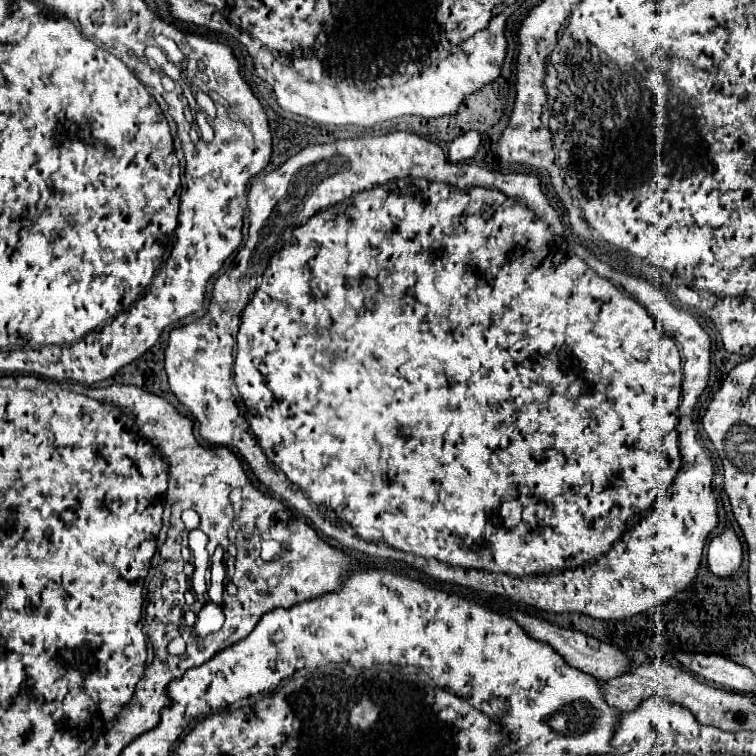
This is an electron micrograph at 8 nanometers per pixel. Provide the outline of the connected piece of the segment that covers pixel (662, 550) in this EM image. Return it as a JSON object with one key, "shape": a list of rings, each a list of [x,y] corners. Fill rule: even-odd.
{"shape":[[[392,132],[392,134],[384,134],[384,136],[362,136],[362,138],[356,138],[356,140],[338,140],[338,142],[330,142],[330,144],[308,146],[308,148],[300,150],[296,156],[288,158],[278,170],[274,170],[274,172],[270,172],[270,174],[260,174],[260,176],[256,176],[256,178],[252,180],[252,186],[250,186],[250,192],[248,192],[248,224],[250,224],[250,226],[248,226],[248,240],[246,240],[244,248],[238,250],[238,254],[236,254],[236,258],[234,258],[232,266],[216,280],[214,292],[212,292],[212,300],[210,300],[210,306],[208,306],[208,312],[202,316],[202,320],[192,322],[192,324],[186,324],[186,326],[182,326],[182,328],[174,328],[174,330],[170,332],[170,342],[168,342],[168,348],[166,348],[166,362],[164,362],[164,370],[166,370],[166,374],[168,374],[170,390],[174,392],[174,396],[178,398],[178,402],[198,420],[198,432],[200,432],[200,436],[202,436],[208,444],[214,444],[214,446],[232,446],[232,448],[236,448],[236,450],[242,454],[242,458],[250,464],[252,472],[258,476],[258,480],[260,480],[262,484],[266,484],[274,494],[280,494],[286,502],[290,502],[294,508],[298,508],[302,514],[306,514],[326,536],[338,540],[338,542],[340,542],[342,546],[346,546],[346,548],[354,548],[354,550],[358,550],[358,552],[362,552],[362,554],[370,554],[370,556],[384,556],[384,558],[404,560],[406,564],[412,564],[412,566],[424,570],[426,574],[430,574],[430,576],[434,576],[434,578],[438,578],[438,580],[452,582],[452,584],[460,584],[460,586],[470,586],[470,588],[476,588],[476,590],[486,590],[486,592],[492,592],[492,594],[500,594],[500,596],[510,598],[510,600],[514,600],[514,602],[524,602],[524,604],[536,606],[536,608],[540,608],[540,610],[548,610],[548,612],[582,612],[582,614],[588,614],[588,616],[598,618],[598,620],[622,620],[622,618],[630,618],[630,616],[634,616],[634,614],[646,612],[646,610],[650,610],[650,608],[654,608],[654,606],[658,606],[658,604],[664,604],[664,602],[670,600],[674,594],[686,590],[686,588],[692,584],[692,580],[696,578],[696,570],[698,570],[698,566],[700,566],[700,558],[702,558],[704,544],[706,544],[708,536],[710,536],[710,534],[716,530],[716,526],[718,526],[716,496],[714,496],[714,492],[712,492],[712,472],[714,472],[714,470],[712,470],[712,462],[710,462],[708,454],[706,454],[706,452],[698,446],[698,442],[696,442],[696,430],[694,430],[694,422],[692,422],[692,408],[694,408],[698,396],[704,392],[704,388],[706,388],[706,384],[708,384],[708,374],[710,374],[710,338],[708,338],[708,334],[702,330],[702,326],[696,322],[696,318],[694,318],[692,314],[688,314],[686,310],[678,310],[678,308],[670,306],[668,302],[662,302],[662,304],[660,304],[658,298],[662,298],[662,294],[656,292],[656,288],[652,288],[648,282],[644,282],[644,280],[640,280],[640,278],[636,278],[636,276],[630,276],[630,274],[616,272],[616,270],[612,270],[608,264],[604,264],[604,262],[600,262],[600,260],[598,260],[598,262],[588,262],[588,264],[586,264],[586,262],[582,262],[582,260],[580,260],[578,256],[574,256],[574,254],[572,254],[572,256],[562,256],[562,258],[558,258],[558,248],[556,248],[556,244],[554,244],[554,236],[550,234],[548,226],[546,226],[542,220],[544,220],[548,226],[562,226],[562,224],[560,224],[560,218],[558,218],[558,214],[556,214],[556,210],[548,204],[548,198],[544,196],[544,192],[542,192],[542,188],[540,188],[540,180],[538,180],[534,174],[518,174],[518,172],[500,174],[500,172],[490,172],[488,168],[482,168],[482,166],[470,164],[470,162],[452,164],[450,160],[444,160],[444,152],[442,152],[440,146],[436,146],[436,144],[432,144],[432,142],[424,140],[424,138],[420,138],[418,134],[412,134],[412,132]],[[502,192],[508,194],[508,196],[512,196],[512,198],[522,200],[538,218],[536,218],[526,206],[520,206],[516,200],[504,196]],[[366,280],[376,280],[376,288],[378,288],[380,292],[382,292],[382,288],[386,288],[388,292],[392,292],[386,304],[378,304],[378,306],[374,304],[372,308],[366,306],[366,304],[368,304],[368,292],[372,290],[372,288],[368,288]],[[410,292],[414,294],[416,304],[414,304],[412,310],[404,310],[402,302],[404,302],[406,296],[410,298]],[[648,314],[652,314],[654,318],[658,318],[658,320],[662,322],[664,332],[666,332],[670,338],[662,332],[662,328],[656,326],[654,318],[648,316]],[[236,334],[238,334],[238,354],[236,354],[236,362],[234,362],[232,352],[234,352],[234,346],[236,346]],[[234,378],[236,378],[236,386],[238,386],[238,392],[240,392],[242,414],[244,414],[248,420],[240,414],[240,408],[238,408],[238,404],[236,404],[236,398],[234,398]],[[268,460],[274,462],[276,468],[282,470],[290,482],[284,478],[284,474],[280,476],[280,472],[278,472]],[[292,482],[294,482],[302,492],[308,494],[308,498],[310,498],[310,502],[314,502],[314,506],[320,506],[320,512],[322,512],[324,516],[328,516],[328,518],[334,520],[334,522],[338,520],[340,524],[352,526],[360,538],[352,536],[352,530],[348,530],[348,528],[344,528],[344,526],[336,526],[334,522],[328,522],[328,520],[322,518],[318,512],[314,512],[314,508],[312,508],[308,502],[302,500],[304,494],[302,494],[300,490],[296,490],[296,486],[292,486]],[[662,492],[666,492],[664,500],[662,500],[658,506],[652,508],[656,496],[662,494]]]}

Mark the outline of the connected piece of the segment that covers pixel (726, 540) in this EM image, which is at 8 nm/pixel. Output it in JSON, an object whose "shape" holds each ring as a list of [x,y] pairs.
{"shape":[[[732,528],[716,534],[708,544],[708,568],[712,574],[730,578],[742,562],[742,544]]]}

